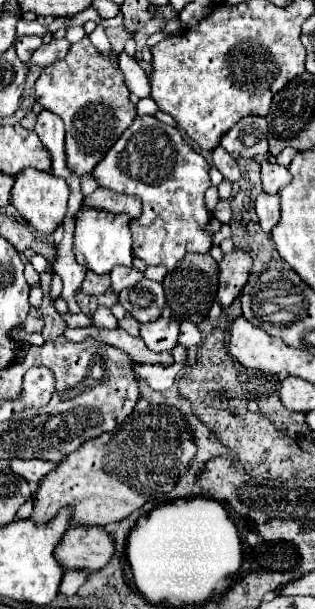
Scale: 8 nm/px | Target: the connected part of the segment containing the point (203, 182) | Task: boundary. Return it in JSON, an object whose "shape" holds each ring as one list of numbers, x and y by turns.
{"shape":[[136,116,104,160,96,164,92,176,98,186,118,194,134,194,142,202,142,214,136,218,138,228,132,228,130,220,134,258,172,270,188,252,206,254,212,248,212,232,206,232,212,212,204,204,204,192,210,188,208,170,210,164,190,148,178,128,154,116]]}

